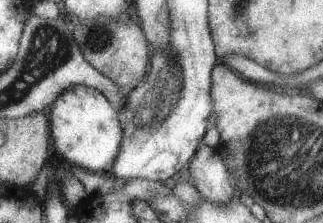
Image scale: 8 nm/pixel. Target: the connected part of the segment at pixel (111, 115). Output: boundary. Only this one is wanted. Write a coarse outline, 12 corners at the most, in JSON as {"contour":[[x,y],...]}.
{"contour":[[76,85],[50,110],[56,151],[111,172],[121,112],[100,89]]}

